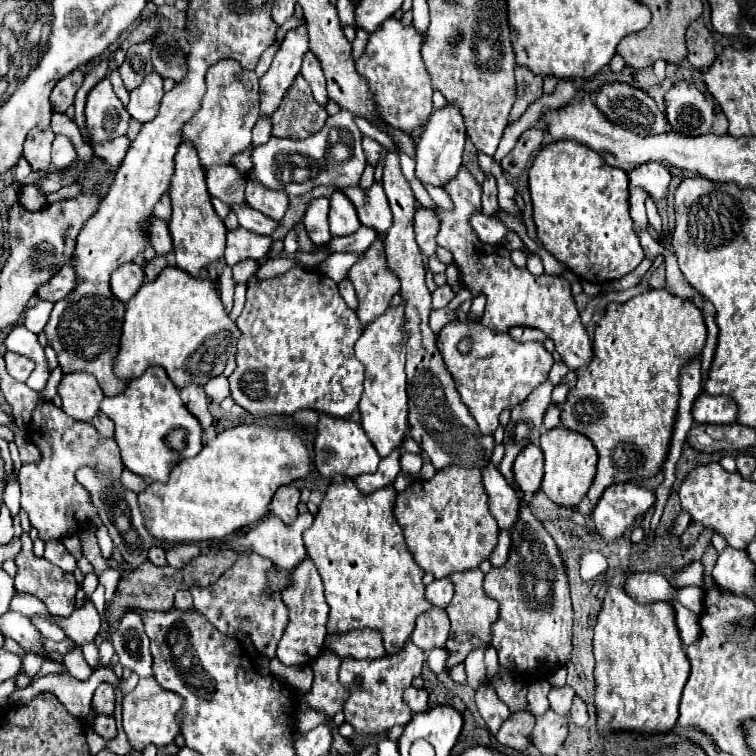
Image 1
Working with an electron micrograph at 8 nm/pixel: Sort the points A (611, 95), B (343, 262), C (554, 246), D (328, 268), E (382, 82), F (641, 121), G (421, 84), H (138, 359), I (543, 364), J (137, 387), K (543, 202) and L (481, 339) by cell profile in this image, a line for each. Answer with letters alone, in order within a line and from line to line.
A F
B D
C K
E G
H
I L
J

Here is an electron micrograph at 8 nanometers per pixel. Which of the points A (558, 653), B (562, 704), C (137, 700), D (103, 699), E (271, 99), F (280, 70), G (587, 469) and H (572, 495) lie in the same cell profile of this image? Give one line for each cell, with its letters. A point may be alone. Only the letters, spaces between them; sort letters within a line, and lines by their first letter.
A
B
C
D
E F
G H

